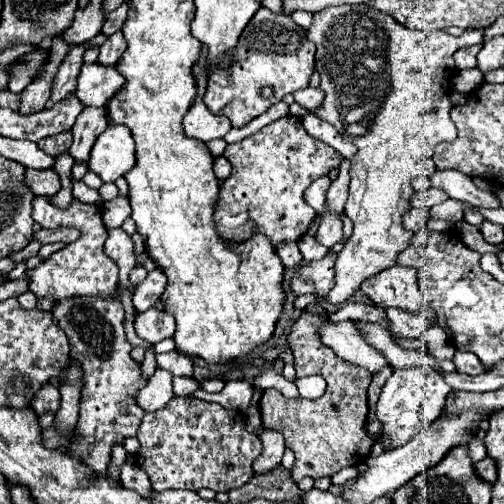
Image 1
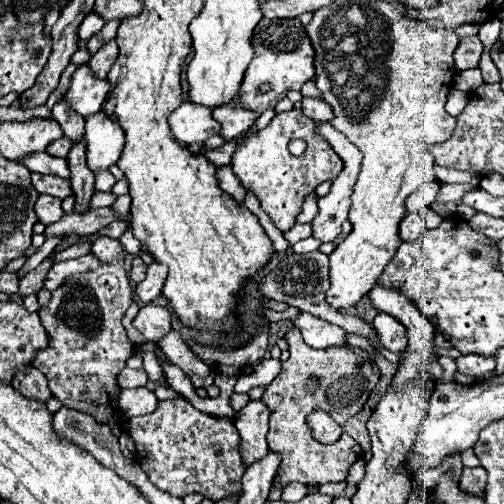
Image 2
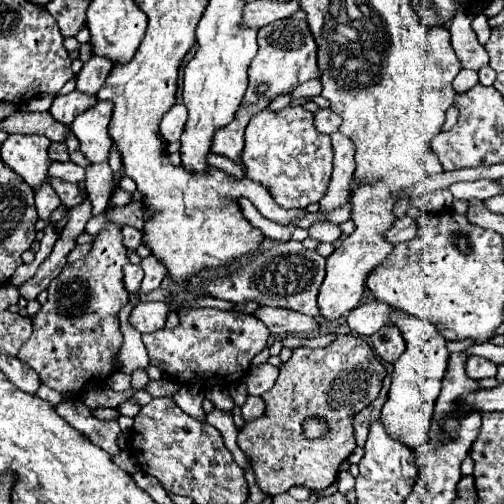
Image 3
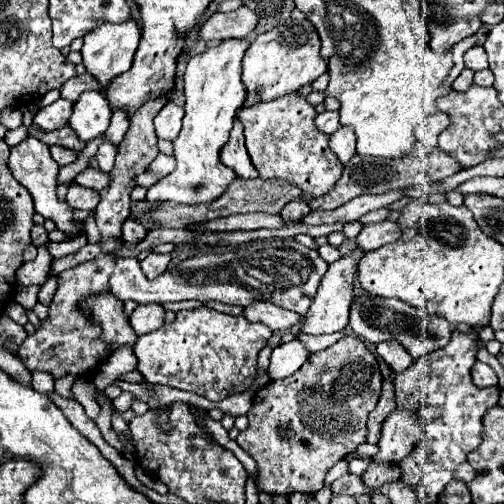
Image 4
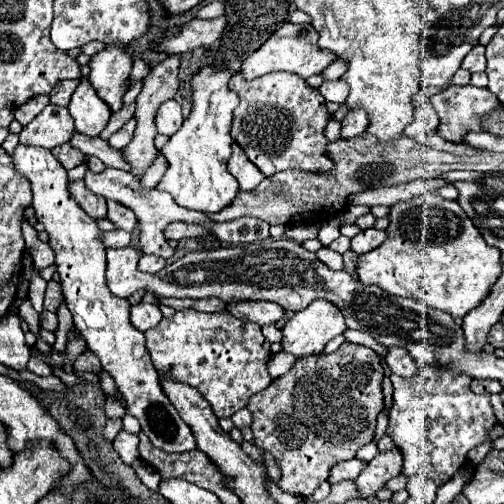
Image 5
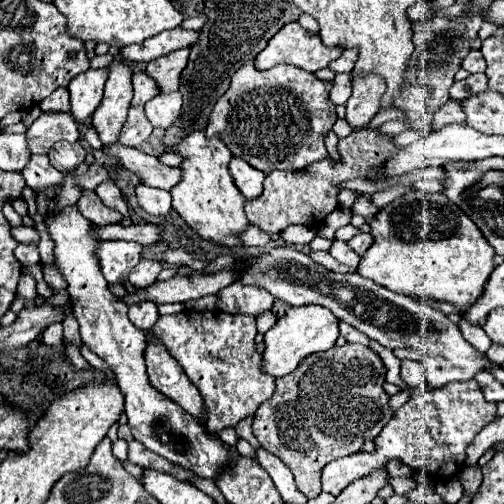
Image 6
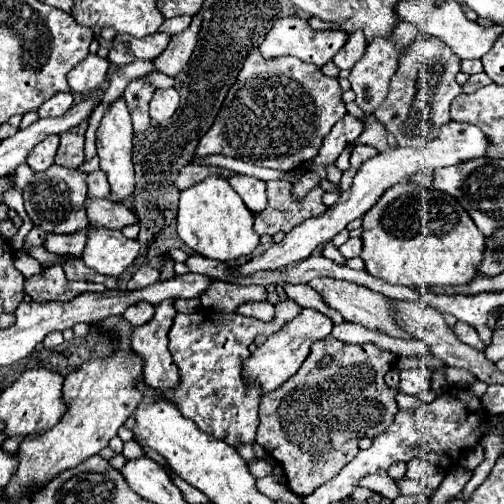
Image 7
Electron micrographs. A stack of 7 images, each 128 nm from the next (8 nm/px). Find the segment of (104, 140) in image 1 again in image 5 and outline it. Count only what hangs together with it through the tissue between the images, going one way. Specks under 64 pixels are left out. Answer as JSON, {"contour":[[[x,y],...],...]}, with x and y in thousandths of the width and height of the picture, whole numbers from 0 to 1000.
{"contour":[[[163,155],[159,171],[143,187],[135,218],[147,234],[151,258],[171,270],[194,270],[222,230],[218,210],[194,194],[190,179],[179,175],[171,155]]]}

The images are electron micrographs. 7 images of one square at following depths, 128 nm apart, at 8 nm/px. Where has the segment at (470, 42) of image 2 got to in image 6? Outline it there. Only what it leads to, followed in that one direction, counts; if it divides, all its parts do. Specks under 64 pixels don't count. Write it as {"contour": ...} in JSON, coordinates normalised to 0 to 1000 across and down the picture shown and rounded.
{"contour":[[[933,99],[933,107],[921,115],[921,123],[917,123],[917,135],[925,139],[925,143],[960,143],[960,135],[964,135],[964,119],[960,119],[960,111],[956,111],[956,103],[952,99]]]}

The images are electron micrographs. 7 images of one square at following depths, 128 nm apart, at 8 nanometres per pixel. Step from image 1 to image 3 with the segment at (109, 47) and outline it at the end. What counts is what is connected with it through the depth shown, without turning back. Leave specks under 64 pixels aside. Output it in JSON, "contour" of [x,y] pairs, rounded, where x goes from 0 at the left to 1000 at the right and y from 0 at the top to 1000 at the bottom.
{"contour":[[[187,111],[159,139],[155,163],[151,163],[151,179],[175,183],[175,187],[190,187],[202,175],[218,135],[222,135],[222,123],[210,111]]]}

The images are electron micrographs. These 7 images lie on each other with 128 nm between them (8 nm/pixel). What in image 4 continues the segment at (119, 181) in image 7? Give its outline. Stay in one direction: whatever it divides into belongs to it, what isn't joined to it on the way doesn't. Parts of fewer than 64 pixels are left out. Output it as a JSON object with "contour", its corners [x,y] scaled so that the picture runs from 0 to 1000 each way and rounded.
{"contour":[[[258,32],[254,40],[246,40],[246,44],[238,44],[238,48],[226,48],[226,44],[198,44],[198,48],[190,48],[190,56],[187,60],[179,60],[171,71],[167,71],[167,91],[163,91],[163,99],[159,99],[159,107],[163,107],[163,115],[167,115],[167,131],[171,131],[171,139],[179,143],[179,147],[187,147],[194,159],[198,159],[198,167],[206,171],[206,179],[210,179],[210,171],[214,171],[214,163],[222,159],[222,155],[230,155],[234,147],[242,147],[242,143],[250,143],[258,131],[262,131],[262,115],[266,115],[266,103],[270,103],[270,95],[274,95],[274,83],[278,83],[278,52],[274,52],[274,44]]]}

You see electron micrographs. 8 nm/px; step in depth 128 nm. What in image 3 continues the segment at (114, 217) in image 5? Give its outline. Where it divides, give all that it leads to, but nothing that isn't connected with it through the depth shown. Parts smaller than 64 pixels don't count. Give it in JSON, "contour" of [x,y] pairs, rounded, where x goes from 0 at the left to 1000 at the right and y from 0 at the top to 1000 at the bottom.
{"contour":[[[246,448],[242,452],[242,468],[246,468],[246,488],[266,500],[274,488],[278,488],[278,476],[282,476],[282,460],[270,456],[270,452],[258,452],[258,448]]]}

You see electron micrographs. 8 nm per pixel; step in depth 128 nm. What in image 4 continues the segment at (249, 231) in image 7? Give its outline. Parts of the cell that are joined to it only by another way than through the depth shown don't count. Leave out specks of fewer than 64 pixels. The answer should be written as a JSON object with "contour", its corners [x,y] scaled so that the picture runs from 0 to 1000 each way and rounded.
{"contour":[[[448,75],[433,91],[381,111],[365,147],[365,238],[357,270],[345,282],[349,337],[294,373],[290,397],[397,405],[429,397],[448,369],[468,353],[464,341],[437,321],[437,298],[452,282],[468,218],[488,198],[488,171],[480,163],[480,115],[496,83],[480,75]]]}

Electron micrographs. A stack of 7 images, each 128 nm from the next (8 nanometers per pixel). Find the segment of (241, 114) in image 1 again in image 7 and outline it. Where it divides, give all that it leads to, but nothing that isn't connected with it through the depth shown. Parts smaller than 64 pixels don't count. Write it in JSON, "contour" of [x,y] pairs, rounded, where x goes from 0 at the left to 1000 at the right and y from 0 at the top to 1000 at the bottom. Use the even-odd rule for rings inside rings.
{"contour":[[[556,36],[548,40],[548,48],[540,52],[540,60],[532,63],[528,79],[520,83],[516,91],[516,103],[524,115],[556,115],[556,111],[587,111],[595,115],[599,123],[615,123],[615,127],[627,127],[631,135],[639,135],[647,123],[655,123],[671,99],[687,87],[690,71],[675,60],[643,60],[643,63],[627,63],[611,52],[607,40],[595,40],[595,36]],[[460,345],[452,361],[476,385],[476,393],[492,409],[492,417],[500,417],[500,421],[524,417],[524,409],[528,409],[528,365],[524,365],[524,357],[504,353],[504,349],[488,349],[488,345]]]}

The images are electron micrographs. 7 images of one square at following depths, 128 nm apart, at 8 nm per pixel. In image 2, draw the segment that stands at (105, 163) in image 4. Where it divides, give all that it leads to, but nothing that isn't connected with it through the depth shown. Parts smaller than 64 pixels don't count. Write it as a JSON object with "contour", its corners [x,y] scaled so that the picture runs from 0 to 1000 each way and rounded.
{"contour":[[[194,341],[190,345],[190,365],[187,365],[187,373],[190,377],[198,377],[198,381],[218,381],[218,373],[226,369],[226,349],[218,345],[218,341]]]}

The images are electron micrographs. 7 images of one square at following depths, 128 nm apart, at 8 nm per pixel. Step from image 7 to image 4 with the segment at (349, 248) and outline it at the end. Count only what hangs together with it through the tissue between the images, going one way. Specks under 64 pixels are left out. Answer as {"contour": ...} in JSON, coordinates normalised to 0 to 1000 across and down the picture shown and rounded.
{"contour":[[[762,437],[762,440],[750,440],[750,444],[726,444],[718,452],[718,460],[706,468],[706,484],[718,492],[718,496],[746,496],[762,484],[774,484],[782,476],[790,476],[798,464],[794,448],[778,437]]]}

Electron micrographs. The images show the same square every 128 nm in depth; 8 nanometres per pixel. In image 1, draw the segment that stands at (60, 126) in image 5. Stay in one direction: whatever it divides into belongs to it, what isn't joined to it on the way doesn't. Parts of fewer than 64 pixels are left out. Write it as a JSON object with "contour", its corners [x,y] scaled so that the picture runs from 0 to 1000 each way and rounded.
{"contour":[[[167,127],[155,151],[155,194],[171,210],[210,210],[214,198],[238,183],[238,175],[250,167],[250,155],[234,143],[230,131],[206,131],[206,127]]]}

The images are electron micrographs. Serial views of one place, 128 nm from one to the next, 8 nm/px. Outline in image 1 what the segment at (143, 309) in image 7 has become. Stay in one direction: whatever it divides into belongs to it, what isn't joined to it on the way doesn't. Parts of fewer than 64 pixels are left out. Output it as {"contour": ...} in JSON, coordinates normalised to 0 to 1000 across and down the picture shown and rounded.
{"contour":[[[298,611],[294,619],[282,619],[282,623],[270,627],[266,651],[270,651],[270,663],[282,675],[290,675],[298,683],[310,683],[310,679],[317,679],[325,671],[341,671],[345,667],[349,639],[325,615]]]}

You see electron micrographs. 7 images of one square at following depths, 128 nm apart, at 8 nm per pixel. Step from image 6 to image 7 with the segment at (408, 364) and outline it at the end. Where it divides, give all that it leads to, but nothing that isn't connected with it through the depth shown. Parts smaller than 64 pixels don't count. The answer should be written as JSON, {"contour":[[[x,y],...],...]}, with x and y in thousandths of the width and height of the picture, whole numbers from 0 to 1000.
{"contour":[[[845,730],[794,734],[794,766],[790,766],[794,778],[825,786],[849,770],[853,770],[853,738]]]}

